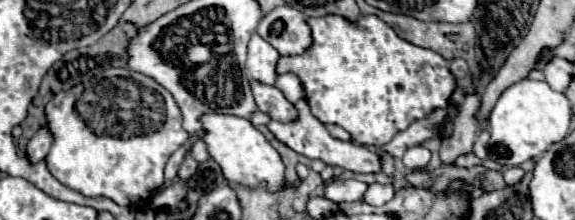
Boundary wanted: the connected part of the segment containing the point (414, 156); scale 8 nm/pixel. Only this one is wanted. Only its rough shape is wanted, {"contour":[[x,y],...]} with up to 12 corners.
{"contour":[[408,148],[408,170],[426,170],[430,150]]}

